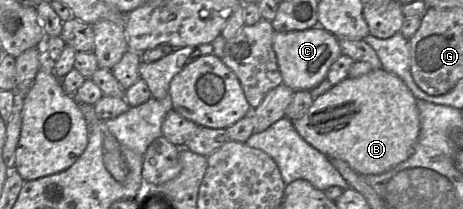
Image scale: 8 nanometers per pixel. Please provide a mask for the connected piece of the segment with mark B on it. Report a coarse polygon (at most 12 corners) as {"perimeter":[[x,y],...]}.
{"perimeter":[[383,68],[345,78],[292,122],[362,176],[413,153],[417,99]]}

